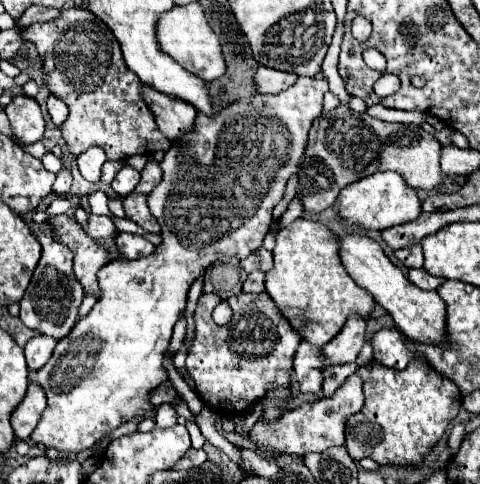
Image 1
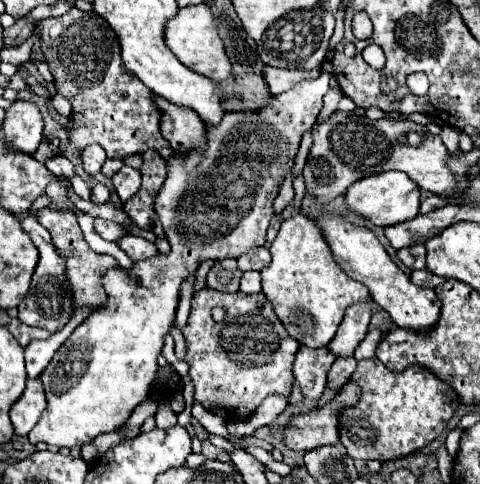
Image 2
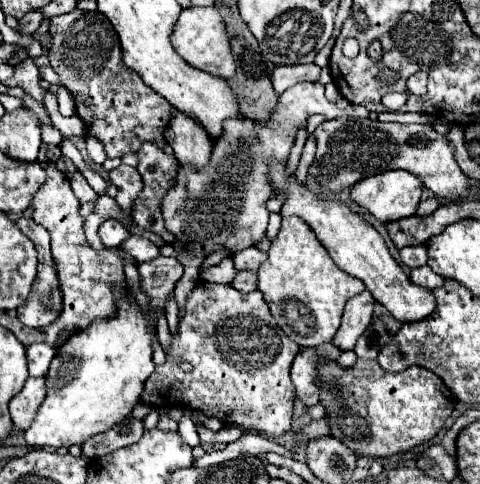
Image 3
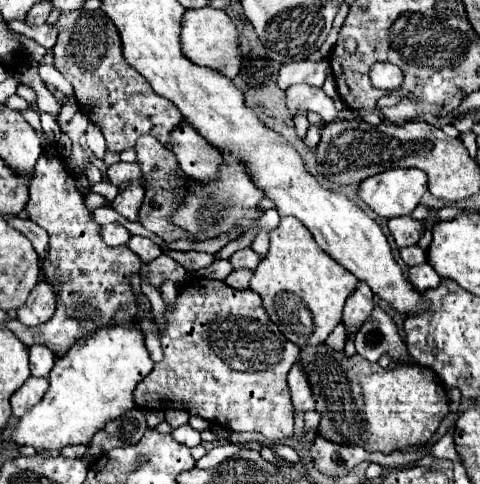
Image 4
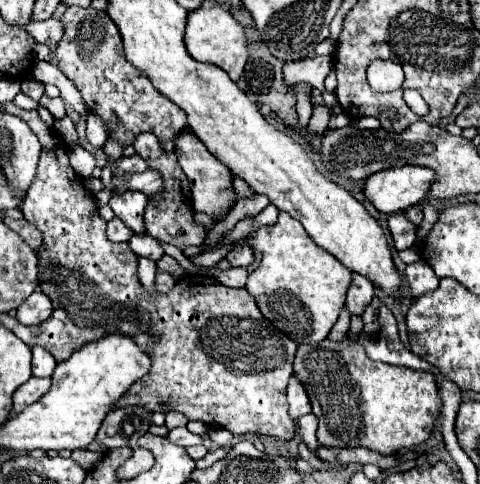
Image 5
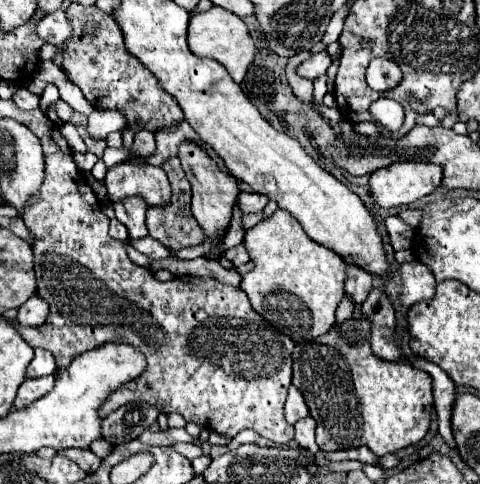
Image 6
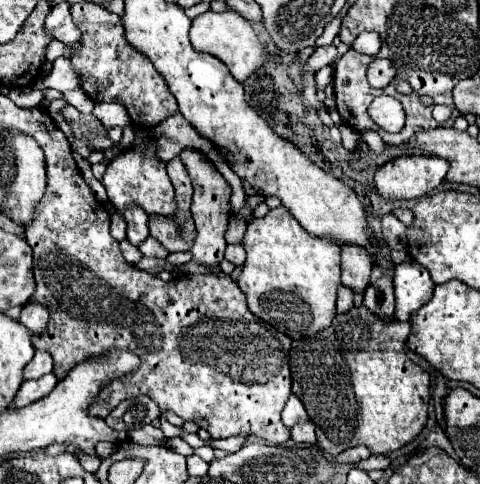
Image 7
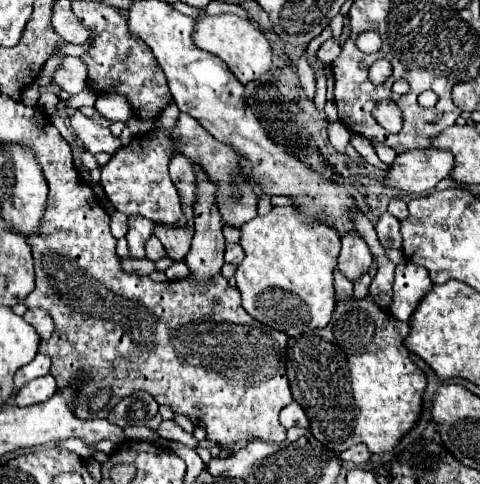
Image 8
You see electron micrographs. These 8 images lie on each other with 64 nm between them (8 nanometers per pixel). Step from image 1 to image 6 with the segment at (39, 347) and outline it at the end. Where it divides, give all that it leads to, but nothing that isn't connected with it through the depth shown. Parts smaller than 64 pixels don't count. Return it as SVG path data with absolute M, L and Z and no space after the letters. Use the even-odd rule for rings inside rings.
M36 348L34 360L28 366L28 378L40 378L40 376L48 376L48 374L54 374L54 372L56 372L54 356L44 348Z

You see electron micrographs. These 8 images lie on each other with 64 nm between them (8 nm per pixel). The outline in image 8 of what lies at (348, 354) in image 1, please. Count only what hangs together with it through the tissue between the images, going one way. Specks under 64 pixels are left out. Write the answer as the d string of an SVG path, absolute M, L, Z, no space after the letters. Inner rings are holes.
M346 234L342 238L342 252L338 258L338 268L348 276L348 280L356 282L362 274L368 272L372 264L372 254L368 244L360 234Z

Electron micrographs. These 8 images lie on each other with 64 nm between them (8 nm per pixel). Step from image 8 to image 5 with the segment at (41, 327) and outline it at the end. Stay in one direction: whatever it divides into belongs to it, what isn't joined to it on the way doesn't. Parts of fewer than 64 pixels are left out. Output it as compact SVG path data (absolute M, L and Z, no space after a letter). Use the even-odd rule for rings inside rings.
M36 288L28 296L28 300L24 300L24 304L18 308L16 318L26 326L34 326L34 324L42 324L44 320L48 320L50 314L52 314L52 302L40 288Z

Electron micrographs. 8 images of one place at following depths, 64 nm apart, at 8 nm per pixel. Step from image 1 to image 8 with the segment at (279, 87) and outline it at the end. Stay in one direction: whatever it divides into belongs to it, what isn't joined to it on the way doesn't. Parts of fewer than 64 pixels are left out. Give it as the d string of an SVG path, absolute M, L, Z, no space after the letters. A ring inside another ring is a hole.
M330 38L330 40L326 40L326 42L320 46L320 50L316 52L316 58L318 58L320 62L324 62L324 64L332 64L332 60L334 60L338 54L340 54L340 46L336 44L334 38Z

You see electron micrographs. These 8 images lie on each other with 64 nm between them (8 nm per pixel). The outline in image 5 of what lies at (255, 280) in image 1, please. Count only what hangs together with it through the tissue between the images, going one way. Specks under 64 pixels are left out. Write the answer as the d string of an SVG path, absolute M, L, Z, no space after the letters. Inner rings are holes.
M230 268L228 272L220 272L218 276L214 276L218 282L222 282L224 286L232 286L232 288L244 288L246 286L246 278L248 278L248 270L246 268Z

